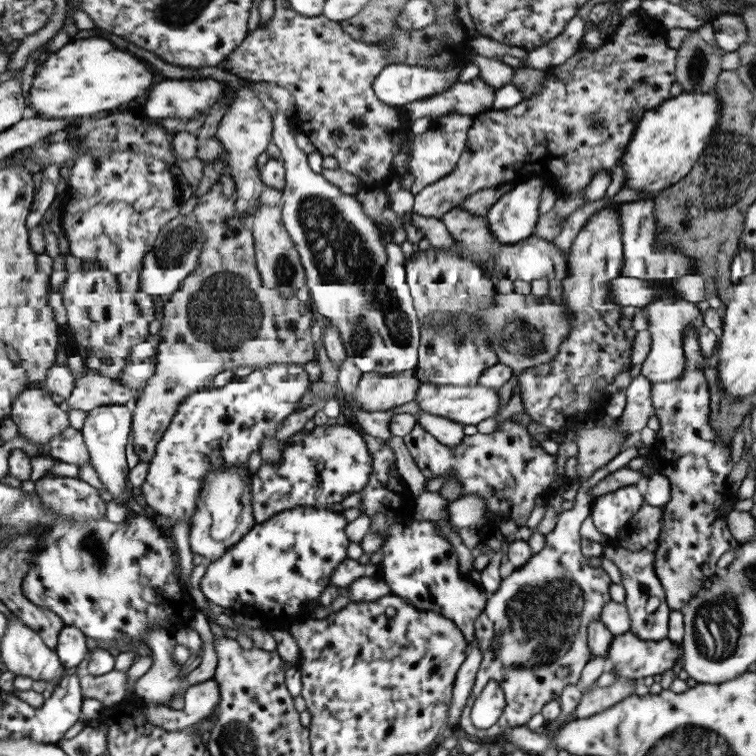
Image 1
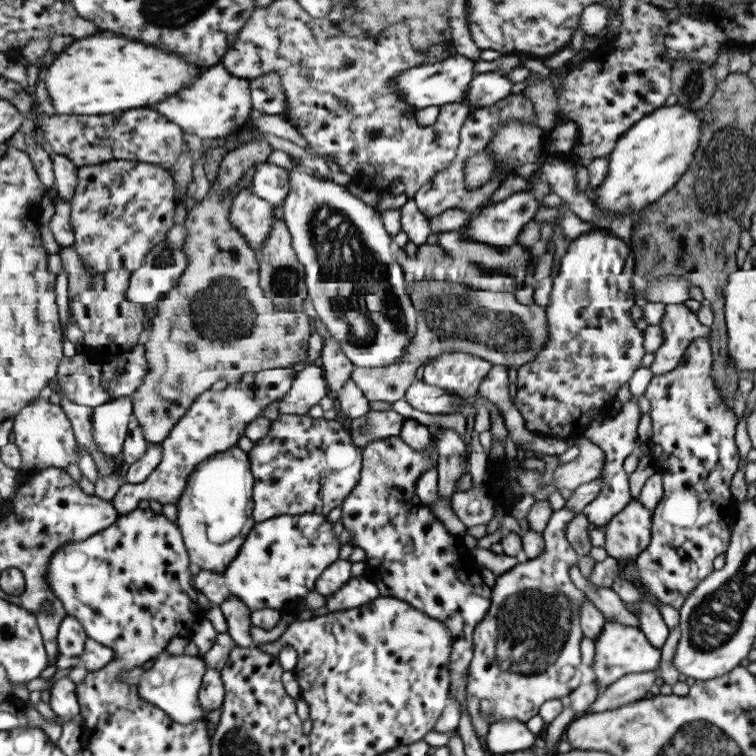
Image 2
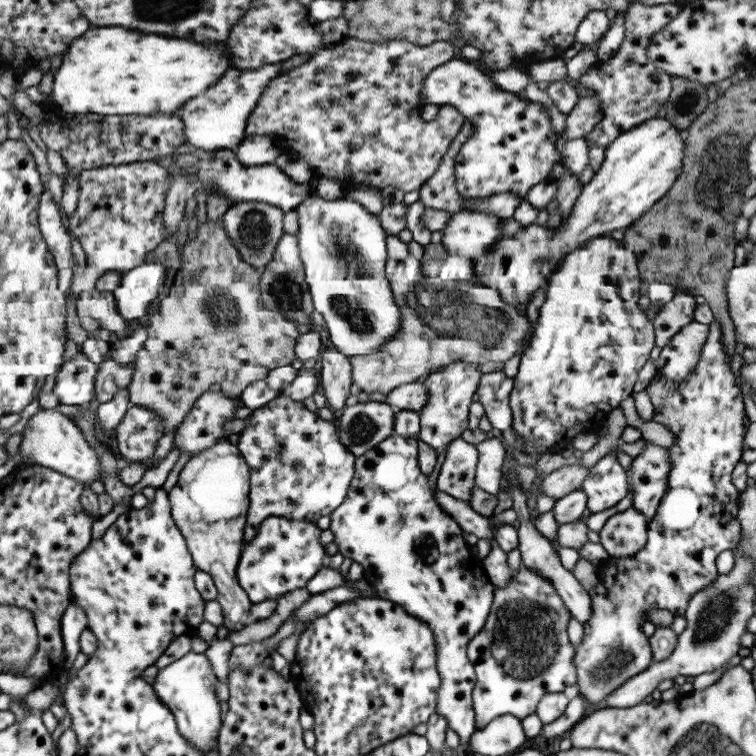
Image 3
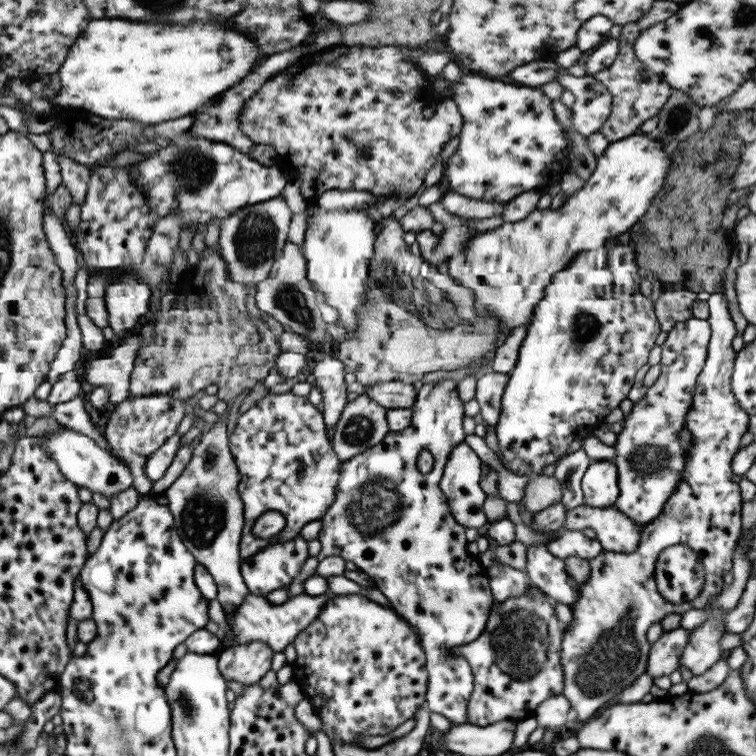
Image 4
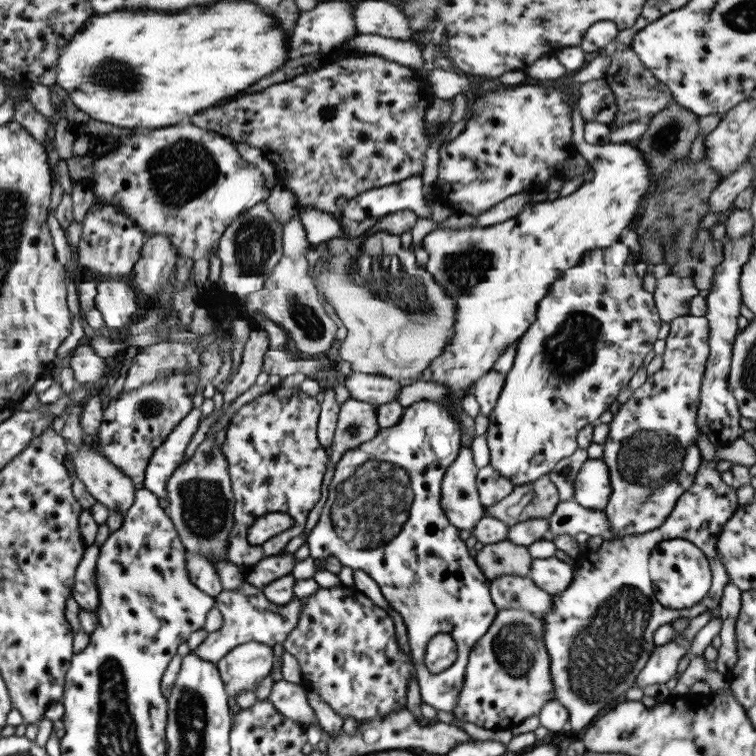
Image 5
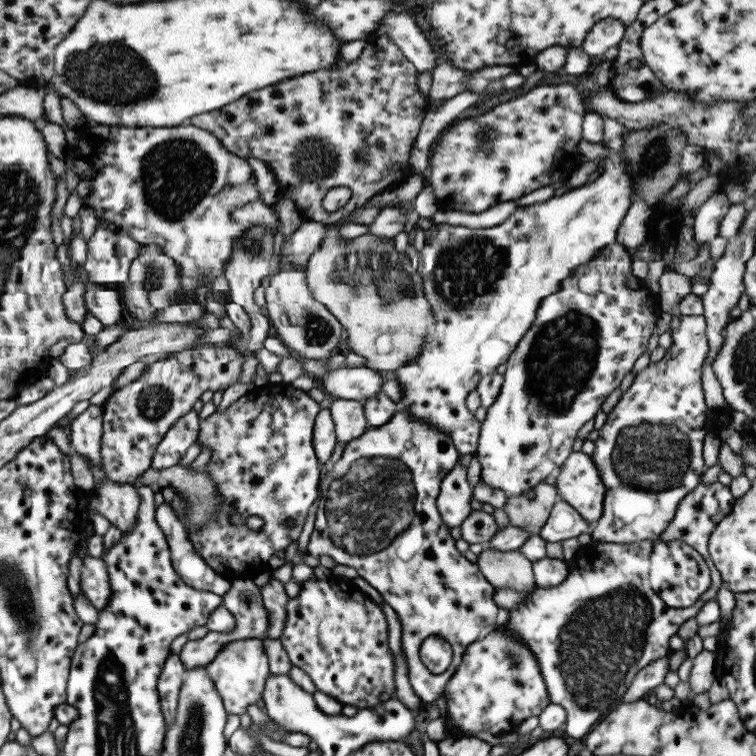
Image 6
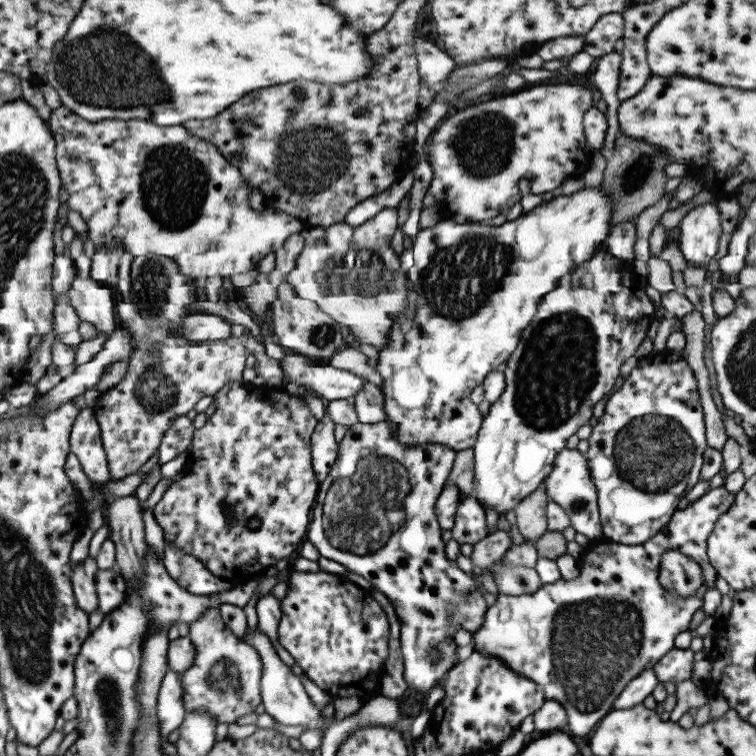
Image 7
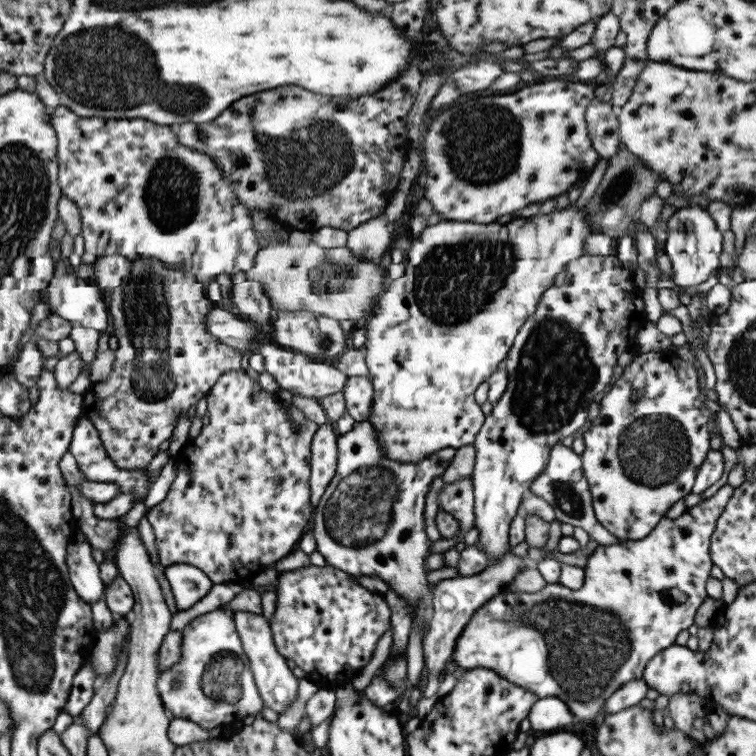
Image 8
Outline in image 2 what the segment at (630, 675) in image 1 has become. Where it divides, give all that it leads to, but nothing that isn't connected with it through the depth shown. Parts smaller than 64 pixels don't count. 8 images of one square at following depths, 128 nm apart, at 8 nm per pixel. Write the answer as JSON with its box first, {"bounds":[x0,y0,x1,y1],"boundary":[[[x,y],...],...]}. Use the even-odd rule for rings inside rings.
{"bounds":[590,622,663,689],"boundary":[[[604,622],[604,624],[600,634],[594,638],[594,653],[590,666],[597,687],[603,689],[626,675],[646,673],[658,668],[659,661],[663,658],[661,649],[651,646],[641,630],[617,622]]]}

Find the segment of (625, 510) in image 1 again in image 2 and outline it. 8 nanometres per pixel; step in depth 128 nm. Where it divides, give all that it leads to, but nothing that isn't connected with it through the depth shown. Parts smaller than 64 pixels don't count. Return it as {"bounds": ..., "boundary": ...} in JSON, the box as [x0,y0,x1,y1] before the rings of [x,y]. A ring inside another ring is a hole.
{"bounds":[581,367,652,528],"boundary":[[[639,367],[631,375],[628,380],[628,387],[632,397],[621,405],[619,412],[613,417],[598,418],[591,421],[587,428],[581,433],[585,435],[589,442],[596,444],[604,454],[604,463],[598,476],[600,480],[600,489],[596,497],[582,508],[582,514],[588,520],[590,526],[603,528],[604,524],[617,514],[626,504],[629,504],[631,497],[629,496],[629,485],[627,479],[629,475],[623,469],[624,458],[634,450],[635,438],[637,438],[637,425],[639,422],[639,415],[641,412],[637,407],[637,396],[644,394],[647,383],[652,379],[651,369]]]}

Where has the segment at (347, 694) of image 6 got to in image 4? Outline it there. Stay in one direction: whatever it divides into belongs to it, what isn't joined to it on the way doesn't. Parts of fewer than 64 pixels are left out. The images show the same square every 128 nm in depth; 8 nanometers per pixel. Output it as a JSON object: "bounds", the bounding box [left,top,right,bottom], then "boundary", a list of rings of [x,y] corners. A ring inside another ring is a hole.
{"bounds":[288,594,427,746],"boundary":[[[334,594],[329,595],[327,602],[323,604],[323,608],[319,610],[316,618],[307,625],[300,633],[297,633],[292,640],[295,649],[295,659],[288,668],[288,674],[292,681],[294,681],[299,690],[304,694],[304,698],[307,699],[314,708],[316,715],[319,717],[321,728],[330,740],[332,746],[333,741],[339,741],[340,743],[357,745],[355,736],[381,736],[391,732],[394,728],[397,728],[399,724],[403,724],[405,720],[413,718],[414,714],[421,708],[426,706],[425,693],[427,693],[427,672],[425,670],[425,657],[418,643],[417,635],[414,628],[411,628],[405,619],[401,619],[397,613],[393,612],[391,608],[380,606],[375,602],[371,602],[367,597],[358,594]]]}

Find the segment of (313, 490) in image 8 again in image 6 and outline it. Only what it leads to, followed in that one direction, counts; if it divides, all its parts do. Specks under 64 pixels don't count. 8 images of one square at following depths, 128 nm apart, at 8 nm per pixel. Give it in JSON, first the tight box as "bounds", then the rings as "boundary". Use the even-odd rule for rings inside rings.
{"bounds":[312,408,335,468],"boundary":[[[327,408],[320,409],[312,426],[312,447],[318,464],[325,468],[335,448],[334,424]]]}

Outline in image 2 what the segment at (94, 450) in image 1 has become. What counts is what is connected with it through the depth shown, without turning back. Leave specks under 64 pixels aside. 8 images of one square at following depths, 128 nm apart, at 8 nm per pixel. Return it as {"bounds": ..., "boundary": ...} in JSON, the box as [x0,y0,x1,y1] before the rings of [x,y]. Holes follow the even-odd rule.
{"bounds":[91,397,132,461],"boundary":[[[114,397],[104,402],[91,413],[92,439],[97,448],[114,461],[122,452],[129,419],[132,418],[132,404],[129,397]]]}

